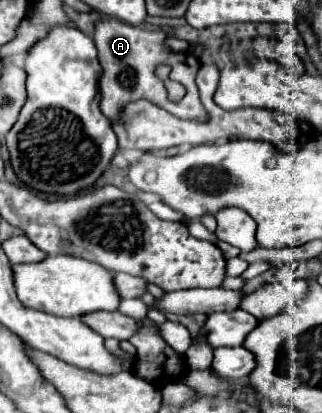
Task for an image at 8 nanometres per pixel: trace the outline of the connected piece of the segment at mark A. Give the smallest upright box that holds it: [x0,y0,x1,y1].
[93,20,207,122]

